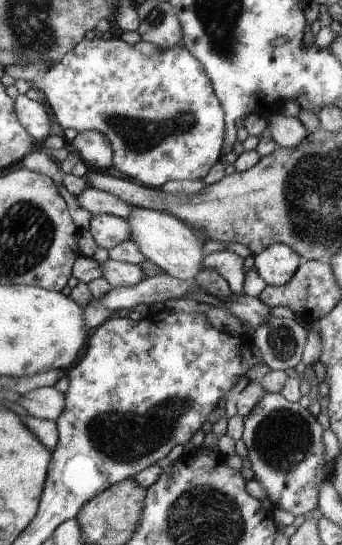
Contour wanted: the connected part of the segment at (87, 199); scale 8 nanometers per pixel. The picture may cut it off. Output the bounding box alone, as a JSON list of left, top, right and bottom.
[75,186,133,219]

